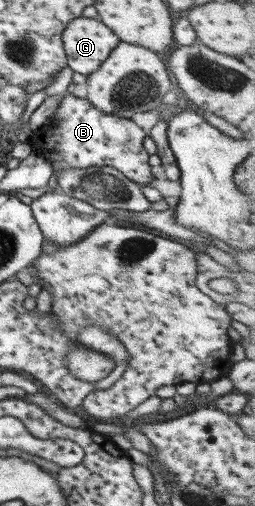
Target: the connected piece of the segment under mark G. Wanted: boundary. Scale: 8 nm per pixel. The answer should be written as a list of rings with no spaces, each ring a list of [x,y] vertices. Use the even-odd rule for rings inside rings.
[[[83,16],[71,19],[61,31],[67,67],[87,75],[95,71],[119,43],[118,37],[101,21]]]

